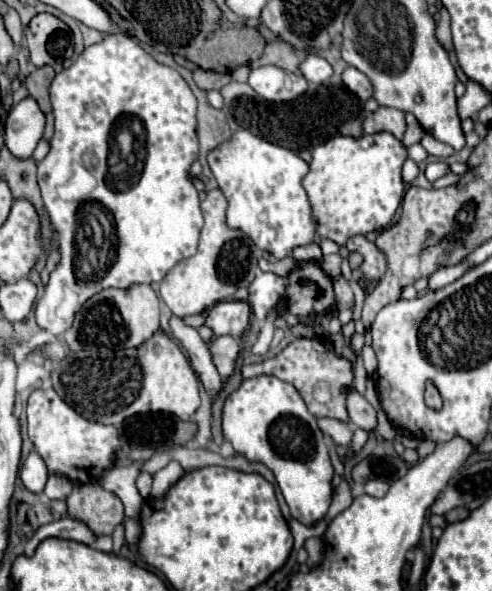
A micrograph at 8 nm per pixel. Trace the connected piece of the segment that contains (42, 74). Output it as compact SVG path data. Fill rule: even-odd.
M42 66L42 68L36 68L28 78L26 78L26 88L30 92L30 96L38 102L40 110L42 112L52 112L52 106L50 106L50 98L48 98L48 90L50 90L50 84L54 80L54 68L52 66Z

